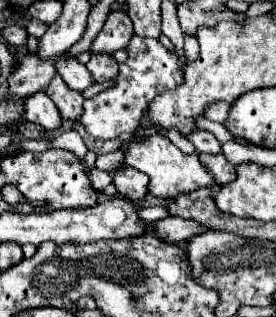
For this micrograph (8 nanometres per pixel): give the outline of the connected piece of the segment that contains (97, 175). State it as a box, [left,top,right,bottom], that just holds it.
[90,167,112,191]

